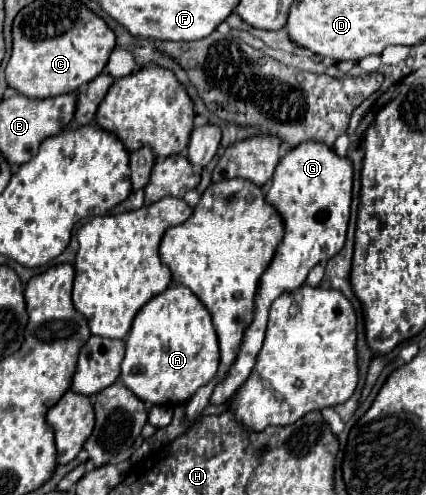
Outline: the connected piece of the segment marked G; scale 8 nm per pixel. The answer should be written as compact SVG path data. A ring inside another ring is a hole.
M300 143L298 147L288 151L276 165L272 183L266 191L266 201L276 211L280 211L280 217L284 221L284 239L280 241L272 263L260 277L254 301L254 319L246 327L248 331L244 331L240 349L228 369L228 375L216 385L212 393L210 403L214 405L222 405L250 375L256 355L264 343L272 301L284 293L296 291L300 285L304 285L314 265L326 263L344 247L352 201L352 163L348 157L338 157L330 147L322 143Z

